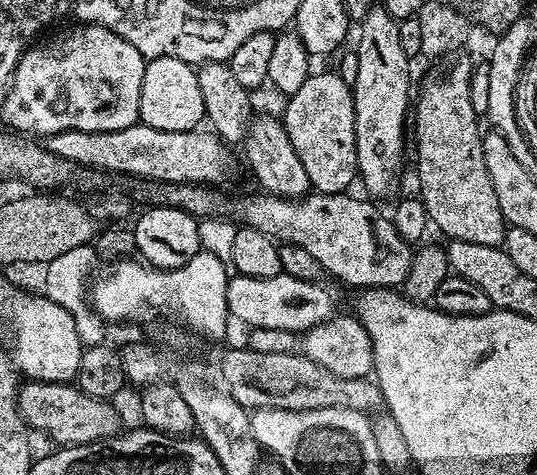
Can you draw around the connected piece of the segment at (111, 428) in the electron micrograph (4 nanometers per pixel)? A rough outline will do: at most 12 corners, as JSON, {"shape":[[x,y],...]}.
{"shape":[[72,383],[17,390],[30,429],[74,448],[122,431],[109,400]]}

